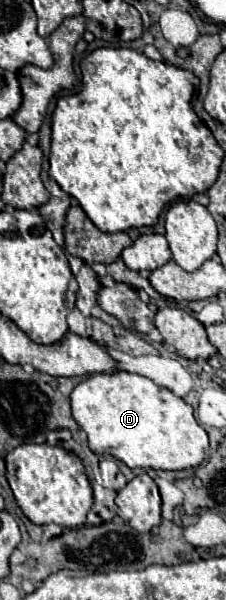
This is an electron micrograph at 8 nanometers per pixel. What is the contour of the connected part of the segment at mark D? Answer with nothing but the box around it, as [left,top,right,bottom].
[70,373,208,469]

